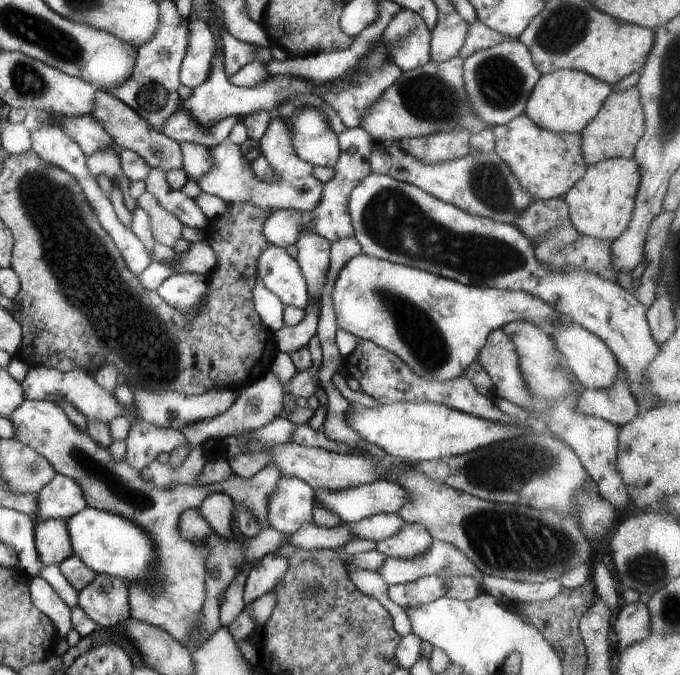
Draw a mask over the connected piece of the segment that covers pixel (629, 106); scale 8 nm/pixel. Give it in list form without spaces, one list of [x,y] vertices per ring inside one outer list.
[[[636,85],[623,91],[611,91],[593,120],[580,132],[583,162],[590,165],[609,157],[632,157],[637,140],[641,138],[645,128],[644,120],[643,106]]]

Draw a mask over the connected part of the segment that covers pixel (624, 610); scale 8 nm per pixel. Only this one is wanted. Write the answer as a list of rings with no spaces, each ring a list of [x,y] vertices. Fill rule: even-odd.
[[[640,601],[633,603],[622,602],[615,611],[613,630],[617,639],[617,650],[625,650],[631,644],[647,638],[649,630],[649,614],[645,604]]]

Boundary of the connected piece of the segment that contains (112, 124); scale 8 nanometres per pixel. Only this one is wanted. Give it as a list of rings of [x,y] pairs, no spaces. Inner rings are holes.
[[[95,90],[89,115],[103,128],[117,149],[133,150],[142,157],[142,160],[149,167],[154,167],[165,173],[169,170],[182,170],[182,153],[179,149],[179,143],[151,128],[140,115],[137,115],[129,106],[109,95],[106,91]]]

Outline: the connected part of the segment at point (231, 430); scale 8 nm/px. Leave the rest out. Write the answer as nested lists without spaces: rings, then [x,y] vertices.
[[[269,370],[261,378],[247,382],[240,390],[237,398],[227,407],[225,412],[217,414],[215,418],[203,418],[197,422],[189,422],[181,428],[180,432],[191,445],[200,445],[205,439],[220,440],[224,436],[237,434],[241,430],[255,430],[265,426],[283,413],[283,389],[279,378]]]

